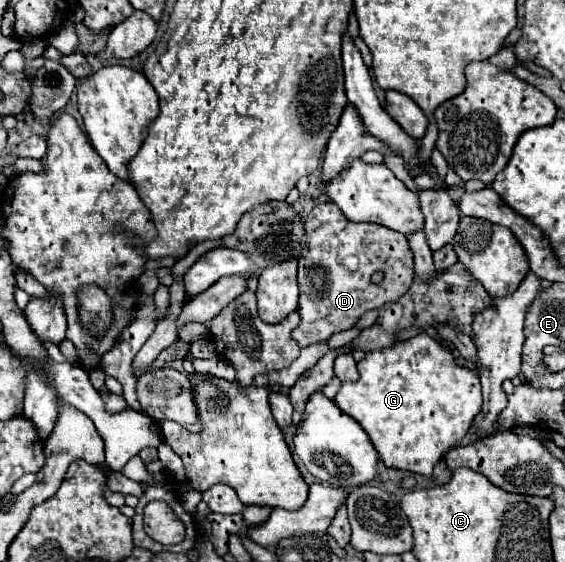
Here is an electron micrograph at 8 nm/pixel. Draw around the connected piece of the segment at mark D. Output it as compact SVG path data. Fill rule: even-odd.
M334 201L318 203L310 211L304 229L306 229L306 253L298 261L300 263L300 267L298 267L300 325L292 333L292 339L300 347L328 341L334 333L352 329L366 311L382 307L386 303L394 303L410 289L410 285L414 281L414 257L412 257L406 235L392 231L388 227L382 227L382 225L374 225L374 223L352 223L344 217L344 213L338 209L338 205ZM374 271L386 273L386 279L383 279L380 285L374 285L370 281Z

